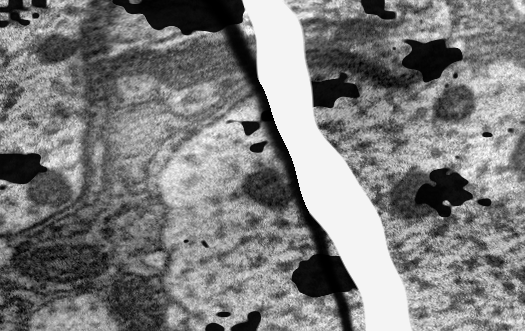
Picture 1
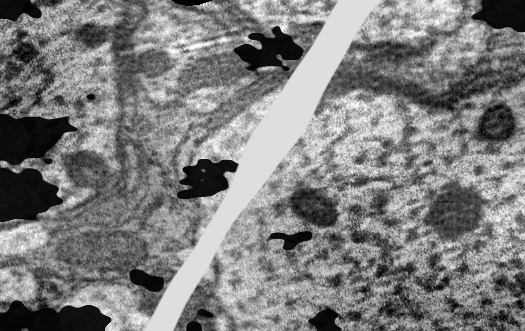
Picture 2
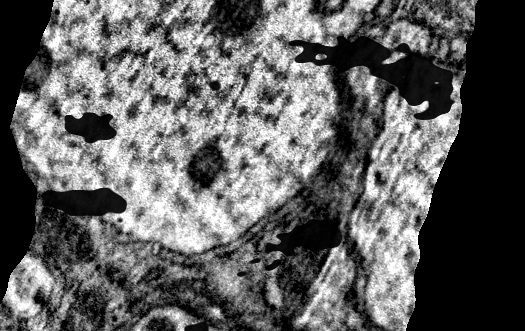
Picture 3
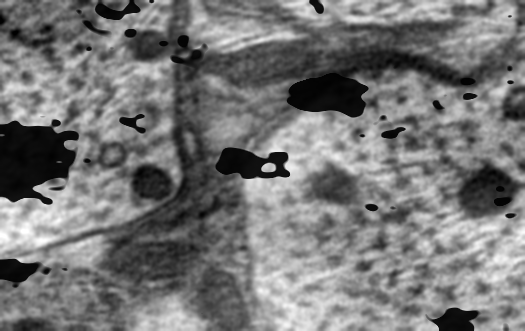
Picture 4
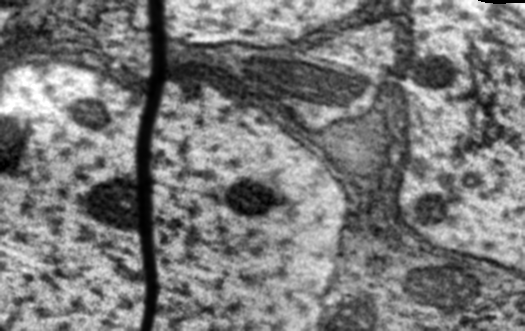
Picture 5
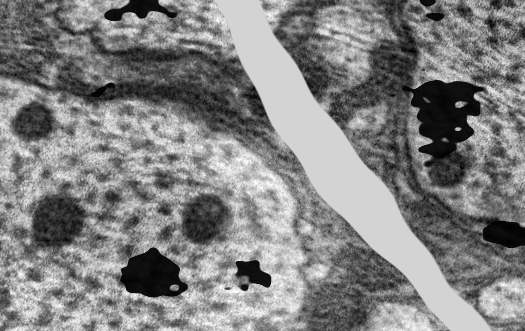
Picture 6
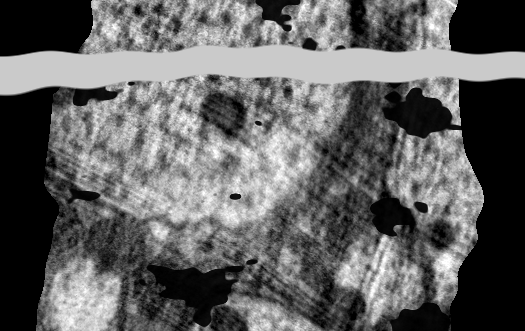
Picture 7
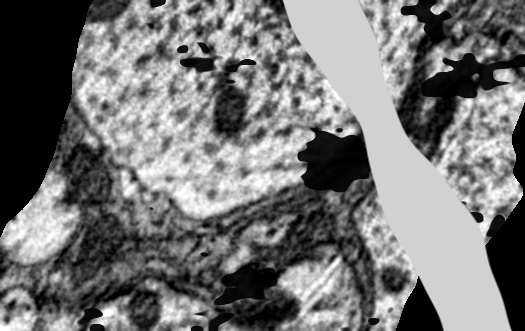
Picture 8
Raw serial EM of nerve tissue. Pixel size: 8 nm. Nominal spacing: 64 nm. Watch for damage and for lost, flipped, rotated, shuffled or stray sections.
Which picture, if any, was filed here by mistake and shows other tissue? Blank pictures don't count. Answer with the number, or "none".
none

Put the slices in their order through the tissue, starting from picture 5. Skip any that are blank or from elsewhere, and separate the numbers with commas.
5, 3, 4, 1, 2, 8, 7, 6

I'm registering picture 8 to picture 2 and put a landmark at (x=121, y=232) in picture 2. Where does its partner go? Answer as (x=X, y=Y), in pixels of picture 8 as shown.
(x=113, y=251)

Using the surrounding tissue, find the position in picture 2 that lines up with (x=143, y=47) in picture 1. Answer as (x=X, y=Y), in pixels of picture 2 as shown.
(x=162, y=49)

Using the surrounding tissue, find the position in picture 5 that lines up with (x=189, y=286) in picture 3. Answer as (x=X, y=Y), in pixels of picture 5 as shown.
(x=373, y=191)

